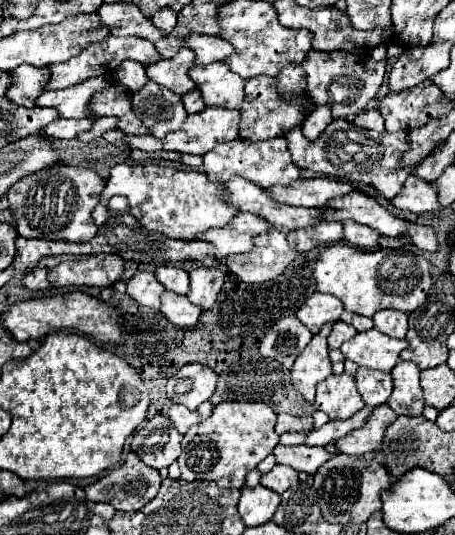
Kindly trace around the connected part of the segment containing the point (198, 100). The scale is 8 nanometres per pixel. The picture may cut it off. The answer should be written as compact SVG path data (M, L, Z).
M192 90L190 94L182 96L182 100L184 100L184 108L186 108L188 114L202 112L202 108L206 108L206 104L204 104L204 100L202 100L202 94L200 94L198 90Z

